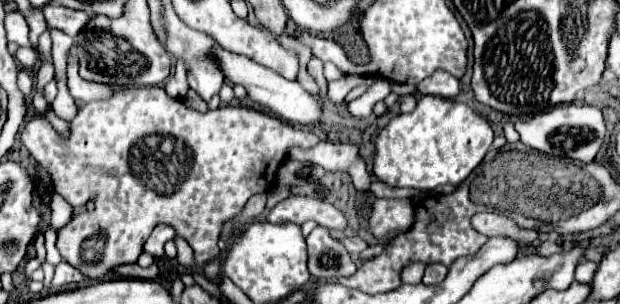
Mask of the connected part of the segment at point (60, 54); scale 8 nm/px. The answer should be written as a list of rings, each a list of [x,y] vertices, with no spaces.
[[[51,30],[51,40],[53,40],[53,64],[57,70],[65,70],[65,56],[73,44],[73,38],[69,38],[67,34],[63,34],[61,30]]]

